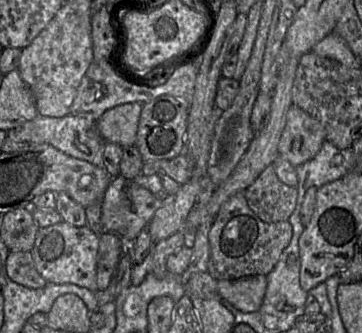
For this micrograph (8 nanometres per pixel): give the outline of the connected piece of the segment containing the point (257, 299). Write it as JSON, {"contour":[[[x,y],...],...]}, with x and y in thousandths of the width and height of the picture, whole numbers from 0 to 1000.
{"contour":[[[735,826],[599,847],[602,889],[677,940],[707,937],[718,928],[740,853]]]}

